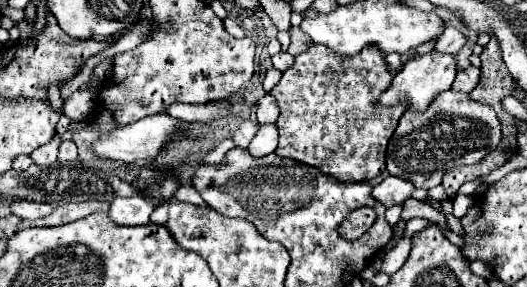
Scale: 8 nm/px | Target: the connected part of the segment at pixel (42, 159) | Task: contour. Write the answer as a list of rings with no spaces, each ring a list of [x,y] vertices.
[[[54,137],[52,143],[46,143],[44,147],[38,147],[36,151],[32,151],[32,161],[38,165],[38,167],[50,167],[52,163],[56,163],[56,157],[58,157],[58,147],[60,147],[60,139]]]

